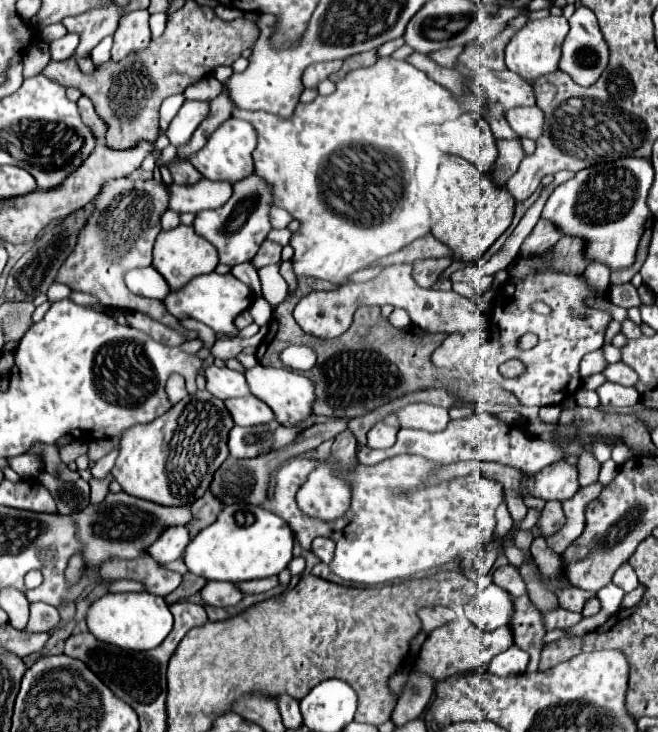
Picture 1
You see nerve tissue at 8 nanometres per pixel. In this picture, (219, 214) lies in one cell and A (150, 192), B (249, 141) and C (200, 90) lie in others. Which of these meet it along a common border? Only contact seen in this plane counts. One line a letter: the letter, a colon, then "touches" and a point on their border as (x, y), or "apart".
A: apart
B: touches (243, 177)
C: apart

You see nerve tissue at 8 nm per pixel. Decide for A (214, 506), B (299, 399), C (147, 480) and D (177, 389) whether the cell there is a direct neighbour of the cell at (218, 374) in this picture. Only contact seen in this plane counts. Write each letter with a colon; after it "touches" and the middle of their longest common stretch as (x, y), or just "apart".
A: apart
B: touches (248, 383)
C: touches (213, 394)
D: apart

